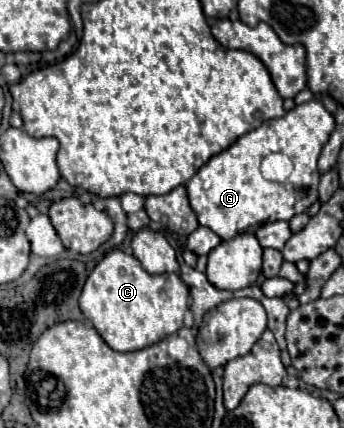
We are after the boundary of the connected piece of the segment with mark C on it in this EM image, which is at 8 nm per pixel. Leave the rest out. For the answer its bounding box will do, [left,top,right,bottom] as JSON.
[79,249,189,351]

